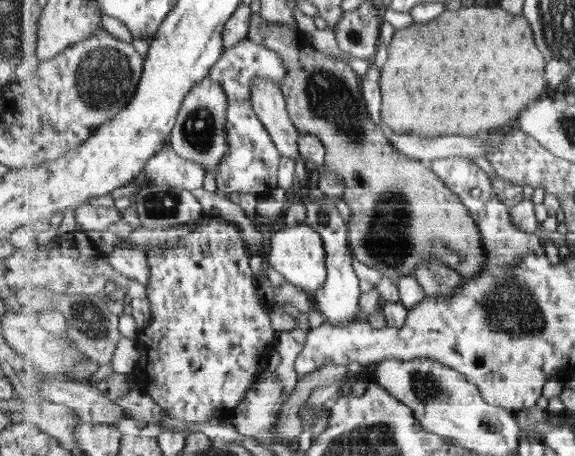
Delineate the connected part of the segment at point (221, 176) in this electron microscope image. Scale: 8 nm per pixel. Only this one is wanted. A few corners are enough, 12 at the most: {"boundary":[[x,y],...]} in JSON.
{"boundary":[[249,38],[210,78],[229,97],[218,192],[268,196],[280,150],[252,105],[256,78],[282,87],[280,53]]}

